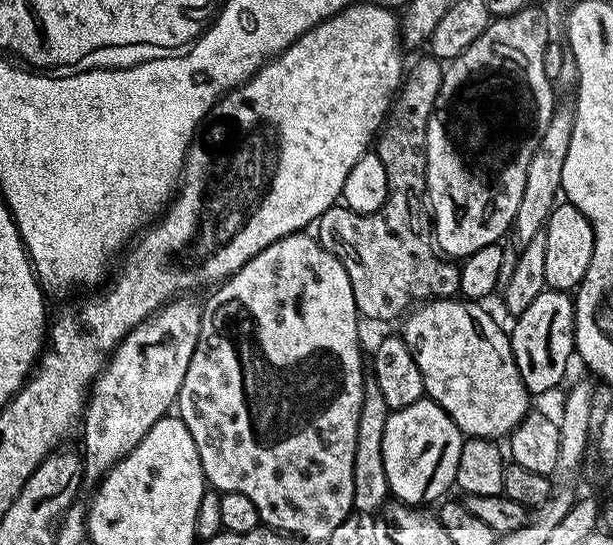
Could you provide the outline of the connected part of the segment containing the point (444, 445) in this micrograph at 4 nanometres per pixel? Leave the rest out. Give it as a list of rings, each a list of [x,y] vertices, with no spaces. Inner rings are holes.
[[[422,399],[411,403],[411,407],[392,410],[383,430],[382,443],[390,494],[414,507],[428,506],[428,501],[440,502],[457,480],[462,440],[461,428],[434,401]]]

